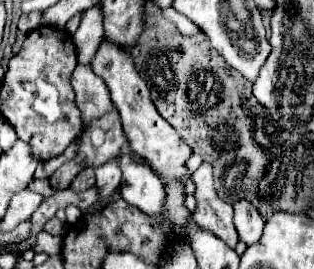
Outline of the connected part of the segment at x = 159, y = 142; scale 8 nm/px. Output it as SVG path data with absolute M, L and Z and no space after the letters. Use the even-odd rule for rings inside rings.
M103 39L95 57L91 59L91 69L95 75L99 75L109 93L111 93L111 101L121 117L127 141L131 145L131 149L135 153L139 153L141 157L145 157L155 171L159 173L161 179L165 179L165 189L167 189L167 201L169 201L169 219L177 225L177 233L181 233L181 237L185 237L185 229L181 229L181 221L185 221L185 213L189 213L189 209L183 203L183 187L177 183L177 179L189 177L185 171L185 161L191 155L191 149L179 139L177 131L157 113L151 97L149 97L149 87L147 83L139 77L139 73L133 67L133 59L131 55L121 47L121 45L113 45L113 41Z

